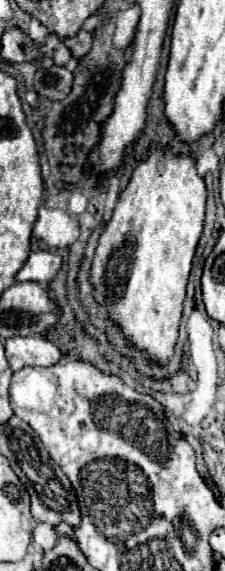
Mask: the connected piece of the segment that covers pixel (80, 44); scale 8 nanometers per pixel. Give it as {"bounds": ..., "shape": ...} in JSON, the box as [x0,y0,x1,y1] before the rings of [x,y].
{"bounds":[66,30,94,58],"shape":[[[80,30],[74,38],[66,38],[66,46],[72,50],[72,56],[74,58],[82,58],[84,54],[88,54],[90,46],[92,46],[92,40],[94,40],[94,34],[88,32],[88,30]]]}

